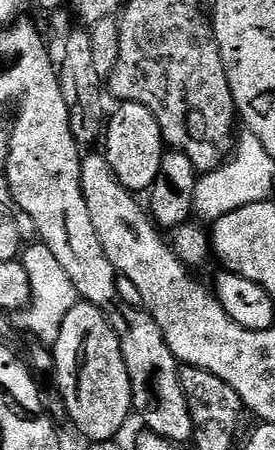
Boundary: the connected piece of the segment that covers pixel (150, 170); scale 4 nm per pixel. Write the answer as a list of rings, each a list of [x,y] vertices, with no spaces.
[[[119,102],[116,107],[107,122],[107,135],[103,138],[101,153],[107,159],[111,175],[120,186],[130,192],[150,191],[153,180],[159,175],[165,153],[157,118],[141,104]]]

